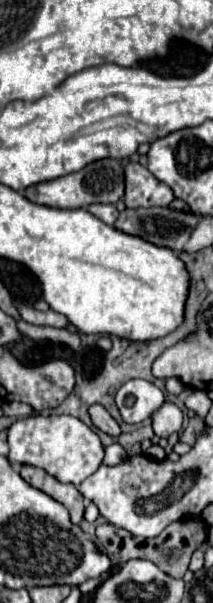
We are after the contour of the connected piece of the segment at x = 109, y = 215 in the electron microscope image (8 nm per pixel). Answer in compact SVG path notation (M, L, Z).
M97 203L97 205L89 205L87 211L93 213L97 219L101 219L107 225L113 225L115 219L117 219L117 215L119 215L119 211L115 209L115 205L99 205Z

